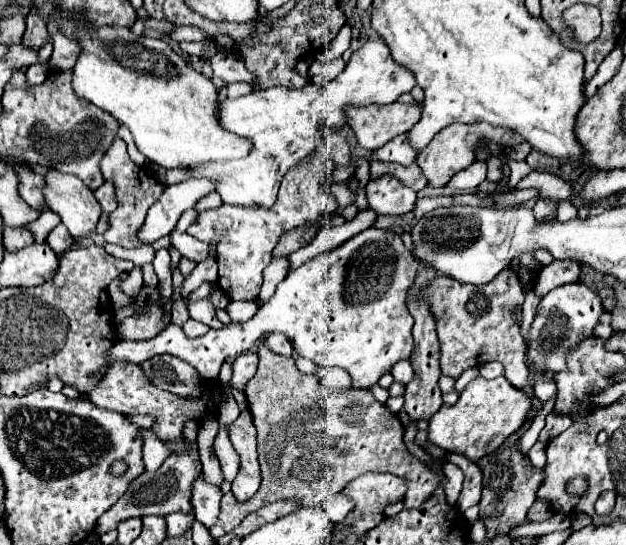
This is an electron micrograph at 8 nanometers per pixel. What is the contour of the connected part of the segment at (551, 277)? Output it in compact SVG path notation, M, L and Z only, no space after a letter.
M553 260L549 266L539 270L535 278L535 292L539 296L545 296L549 290L561 284L577 282L579 274L581 274L581 264L571 262L571 260Z

